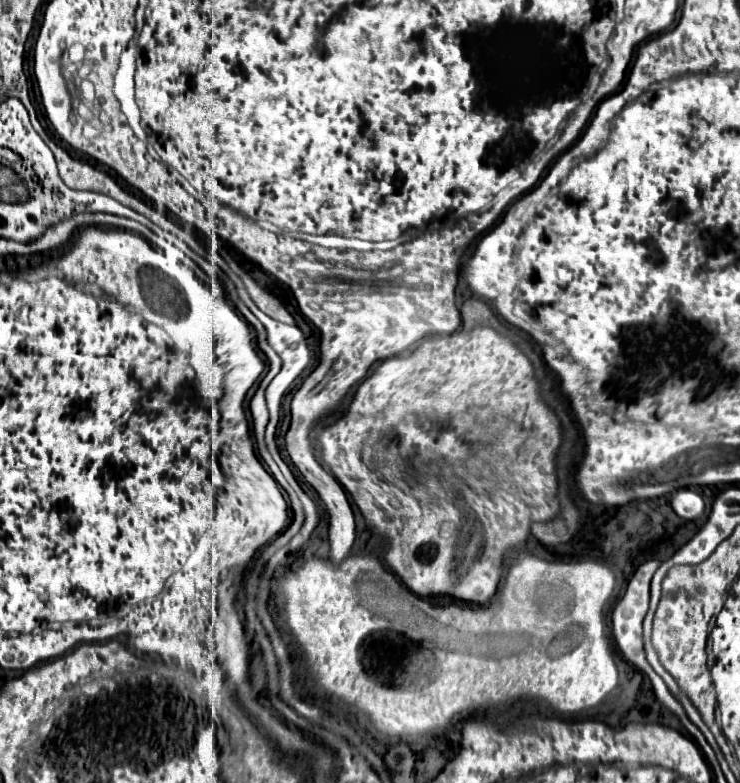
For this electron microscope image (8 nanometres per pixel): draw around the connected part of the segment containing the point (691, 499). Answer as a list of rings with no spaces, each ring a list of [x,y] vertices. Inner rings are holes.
[[[681,488],[681,490],[673,492],[673,496],[671,496],[671,508],[673,508],[673,512],[679,518],[695,520],[695,518],[699,518],[703,514],[705,504],[703,504],[703,498],[697,492],[693,492],[689,488]]]

